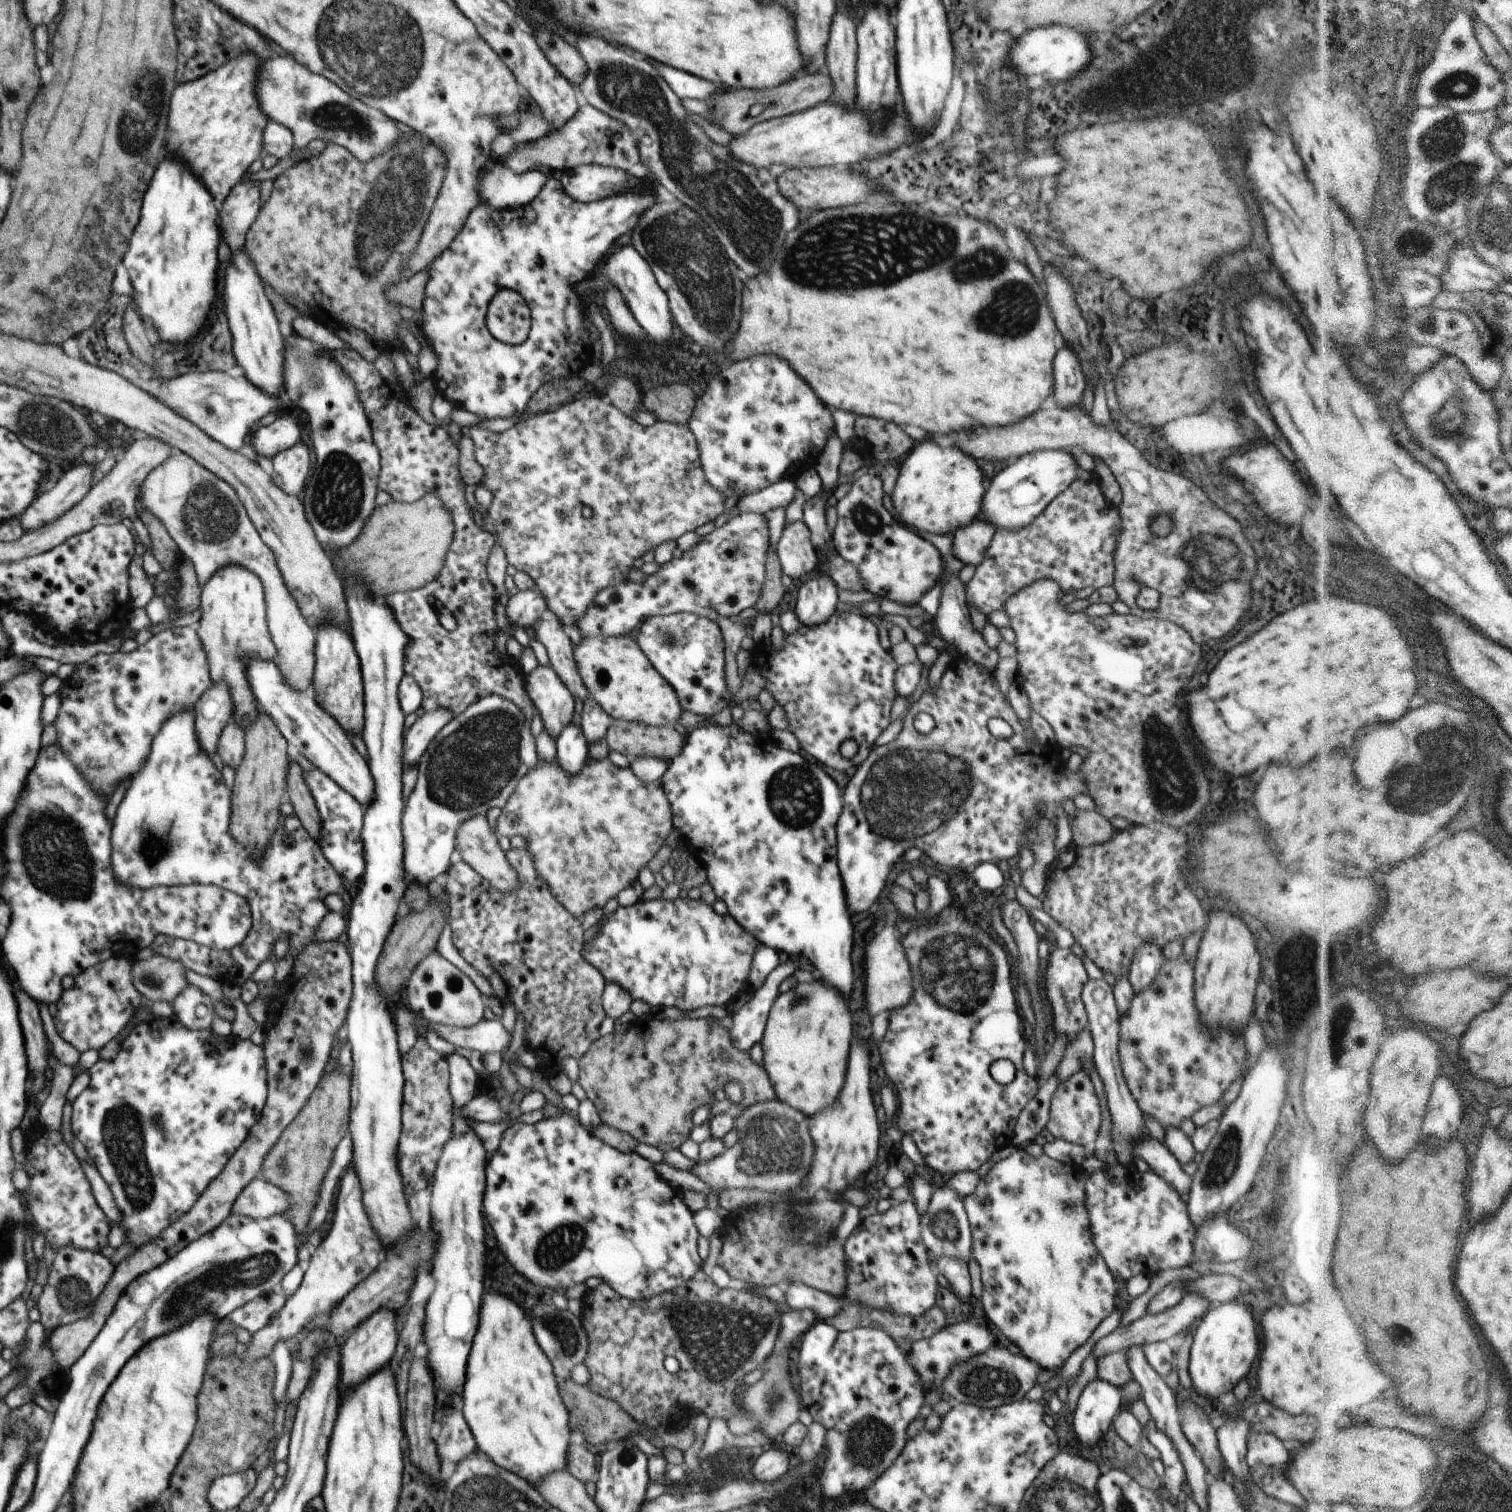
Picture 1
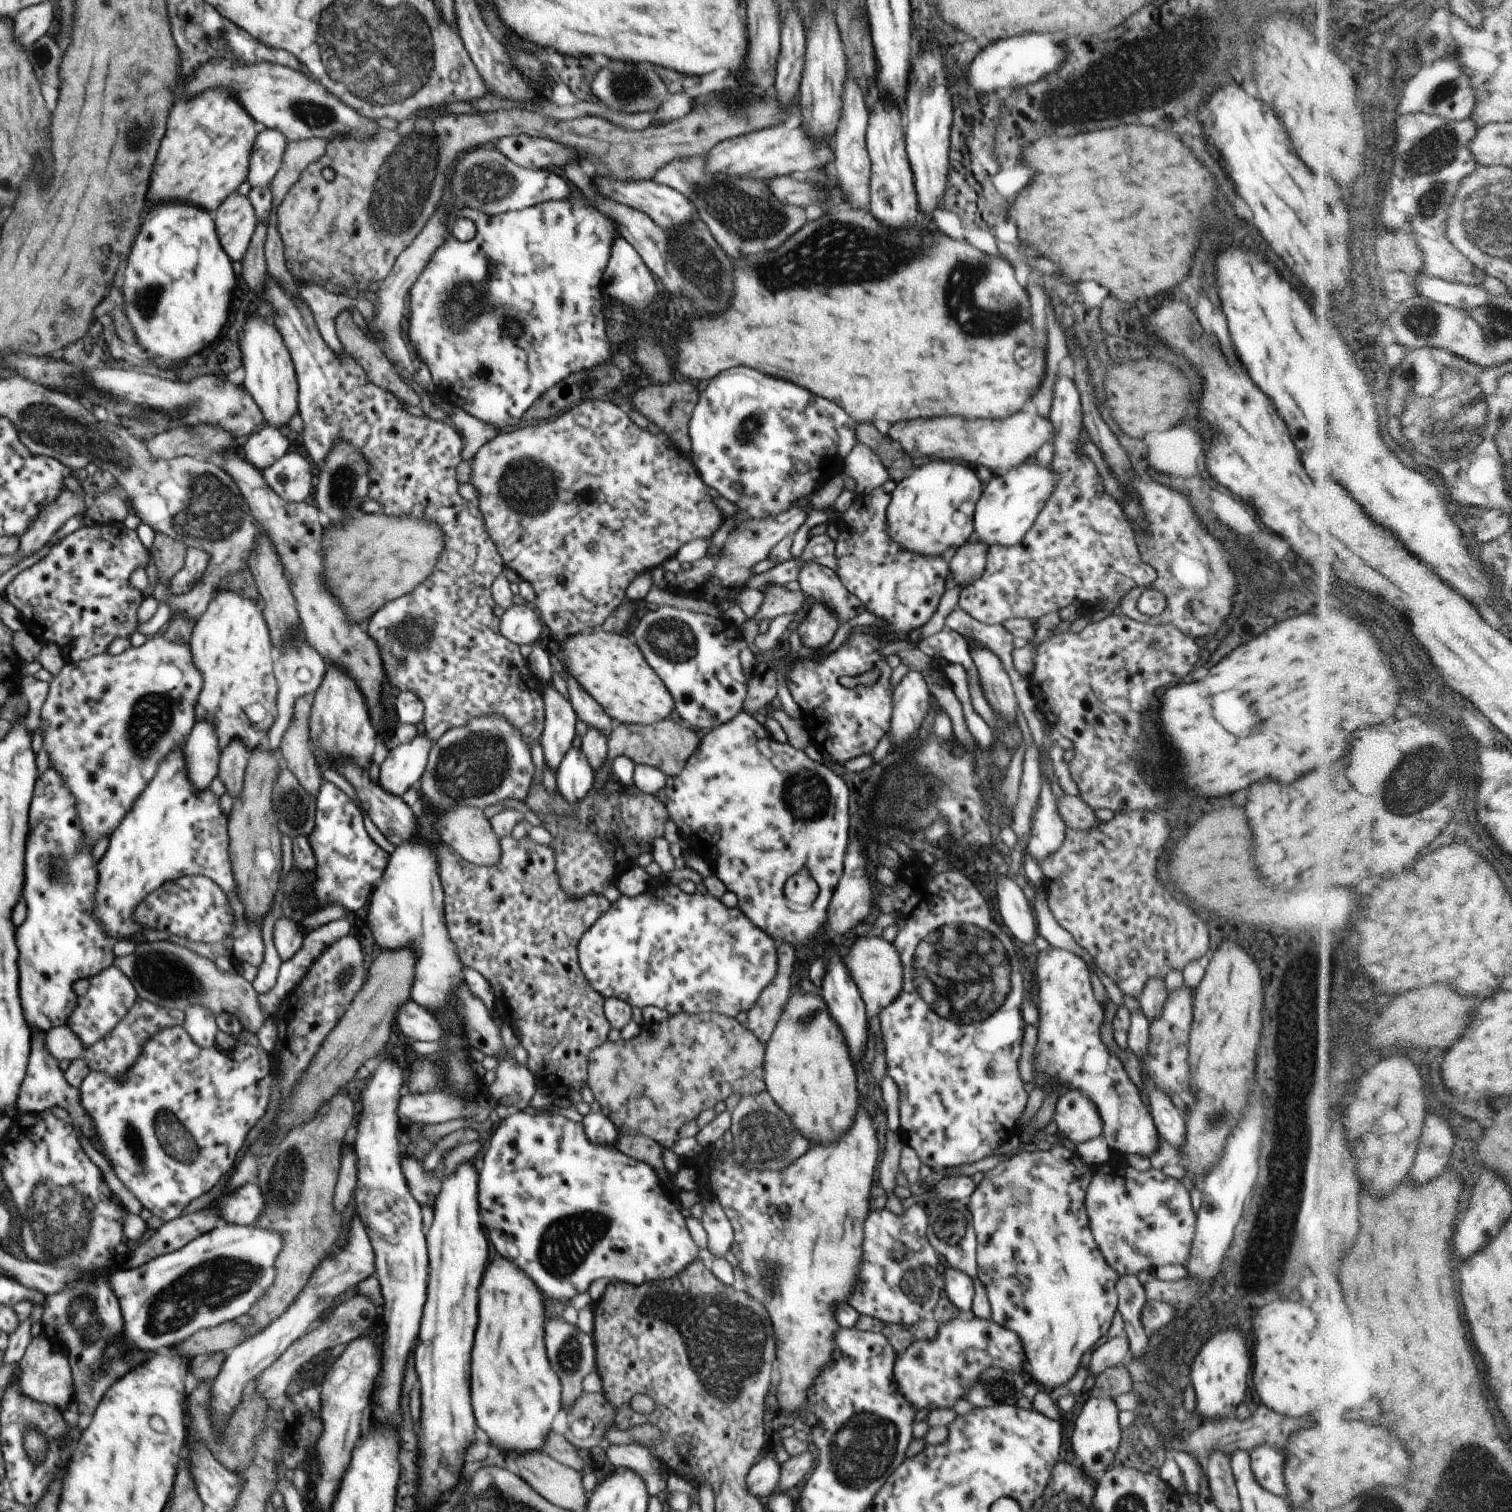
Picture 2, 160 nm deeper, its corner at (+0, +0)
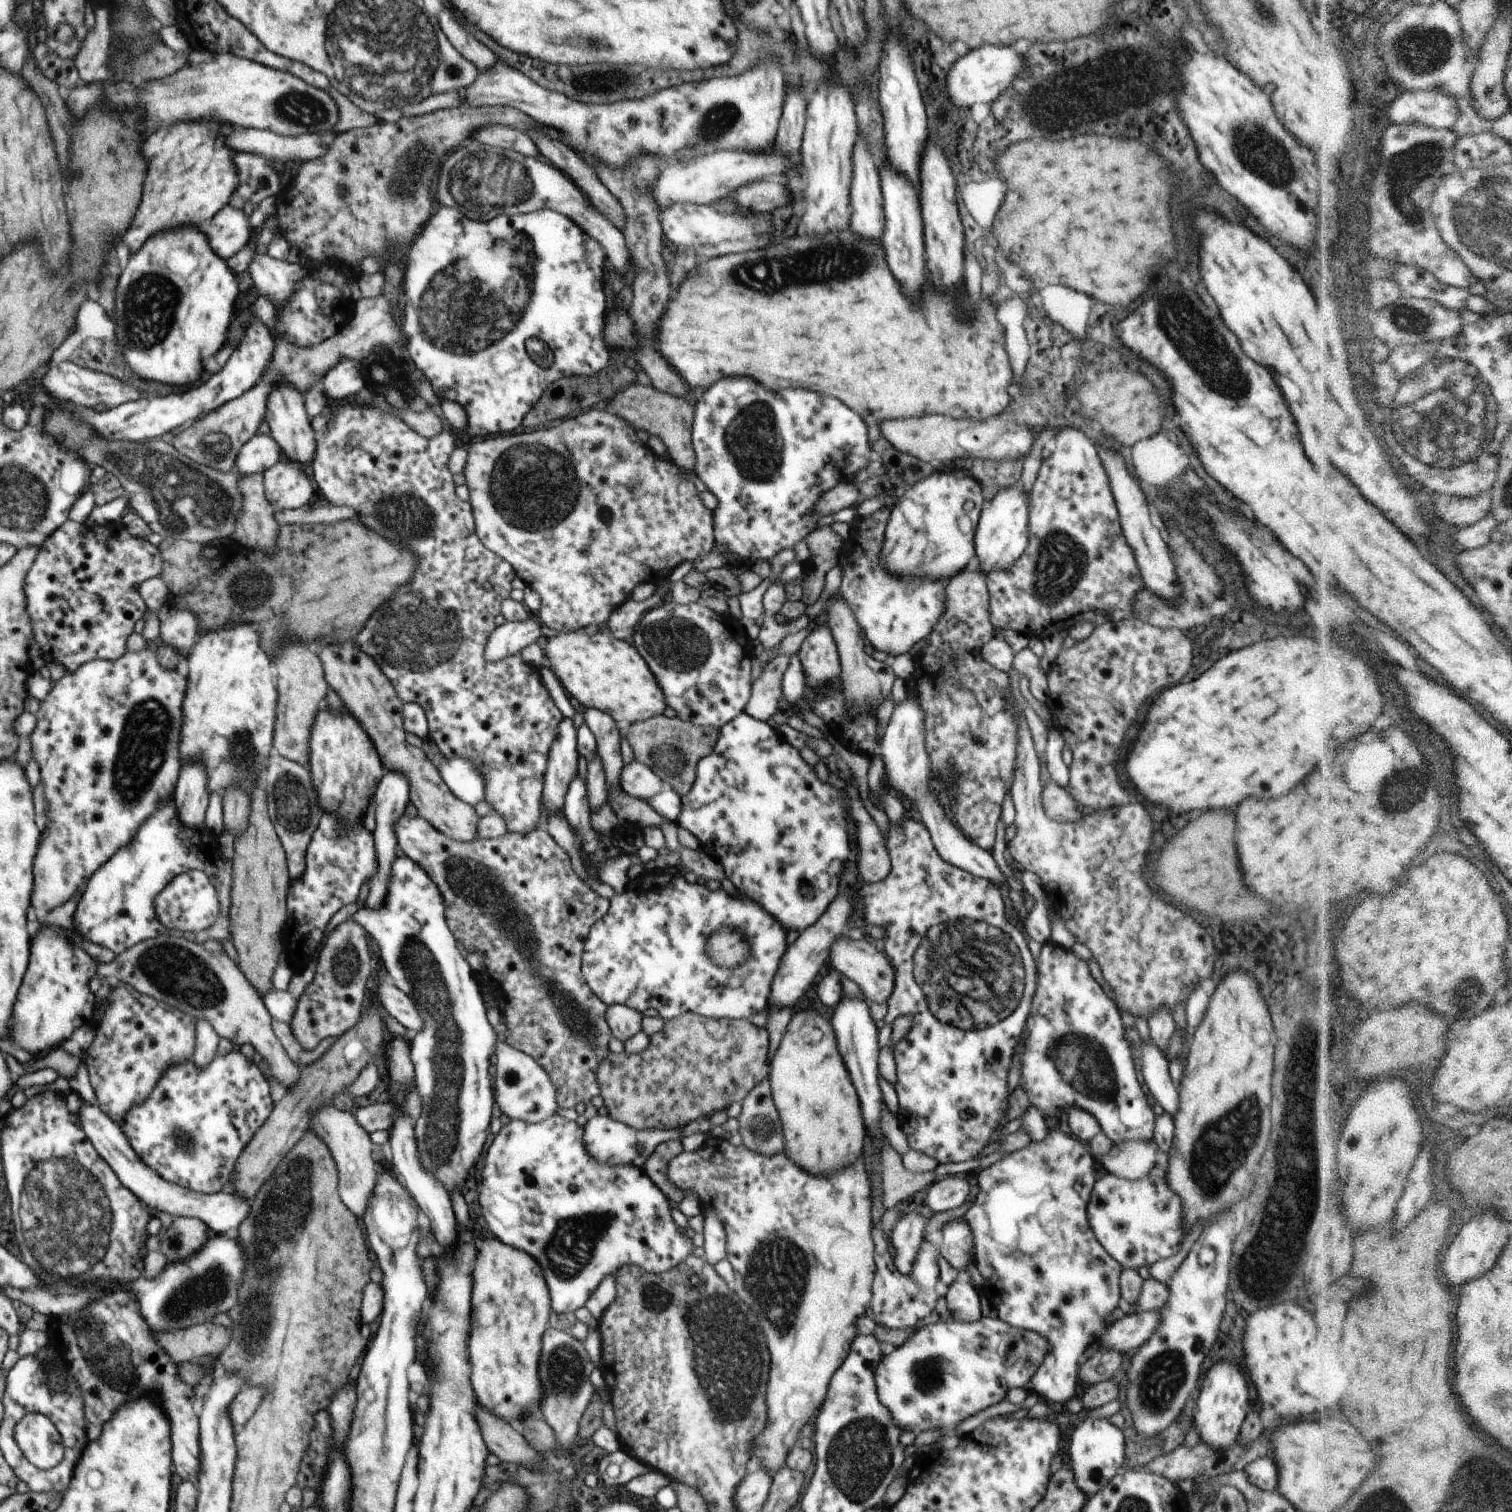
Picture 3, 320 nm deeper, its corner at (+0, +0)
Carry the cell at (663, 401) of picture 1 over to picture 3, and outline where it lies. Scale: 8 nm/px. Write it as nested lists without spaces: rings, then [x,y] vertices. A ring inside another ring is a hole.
[[[632,383],[625,392],[617,392],[610,406],[605,407],[621,419],[625,419],[634,430],[646,430],[648,434],[658,436],[666,446],[665,456],[678,465],[684,473],[694,475],[696,454],[691,441],[691,428],[695,407],[690,405],[684,397],[666,394],[653,386]]]

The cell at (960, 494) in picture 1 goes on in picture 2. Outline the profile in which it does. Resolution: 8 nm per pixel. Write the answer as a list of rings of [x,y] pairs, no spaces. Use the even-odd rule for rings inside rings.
[[[942,459],[914,468],[912,474],[896,484],[887,506],[887,531],[904,550],[924,556],[944,557],[948,548],[960,548],[974,538],[975,506],[983,483],[966,464]],[[954,514],[964,514],[964,526],[954,523]]]

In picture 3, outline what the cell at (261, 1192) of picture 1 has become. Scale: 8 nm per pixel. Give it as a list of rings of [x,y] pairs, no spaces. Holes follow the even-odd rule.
[[[82,1100],[78,1114],[84,1132],[98,1154],[111,1166],[120,1182],[151,1211],[156,1210],[156,1212],[178,1217],[196,1217],[205,1222],[213,1234],[220,1234],[230,1228],[239,1228],[241,1222],[248,1216],[251,1202],[242,1199],[241,1195],[237,1195],[232,1189],[228,1188],[220,1193],[207,1195],[165,1181],[150,1166],[140,1160],[118,1124],[108,1118],[99,1106],[86,1106]]]

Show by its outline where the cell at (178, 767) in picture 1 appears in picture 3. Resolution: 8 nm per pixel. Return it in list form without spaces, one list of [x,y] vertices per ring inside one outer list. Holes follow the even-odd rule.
[[[172,798],[160,805],[139,828],[135,837],[90,877],[76,906],[73,916],[74,932],[70,931],[70,936],[80,944],[93,942],[116,954],[158,935],[176,934],[200,944],[207,940],[231,940],[229,908],[232,875],[233,861],[224,858],[218,845],[218,835],[206,827],[185,827],[177,817],[177,808]],[[192,869],[205,872],[216,889],[220,917],[214,924],[197,933],[175,932],[159,922],[154,899],[175,876]]]

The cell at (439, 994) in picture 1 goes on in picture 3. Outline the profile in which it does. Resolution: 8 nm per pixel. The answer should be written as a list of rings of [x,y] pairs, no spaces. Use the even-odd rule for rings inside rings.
[[[502,1037],[496,1045],[495,1053],[498,1061],[496,1064],[496,1079],[493,1080],[493,1087],[498,1113],[504,1113],[511,1119],[530,1124],[542,1122],[558,1114],[557,1111],[560,1110],[560,1106],[557,1103],[557,1090],[555,1084],[551,1081],[551,1076],[537,1064],[534,1058],[525,1052],[512,1048],[508,1043],[504,1042]]]

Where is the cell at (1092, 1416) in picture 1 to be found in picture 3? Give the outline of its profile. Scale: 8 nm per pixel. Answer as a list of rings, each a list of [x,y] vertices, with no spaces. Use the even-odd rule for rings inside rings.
[[[1089,1419],[1079,1424],[1070,1438],[1070,1448],[1068,1448],[1068,1458],[1072,1464],[1072,1472],[1076,1486],[1088,1497],[1102,1490],[1122,1469],[1125,1461],[1125,1436],[1123,1429],[1114,1426],[1108,1419]]]

